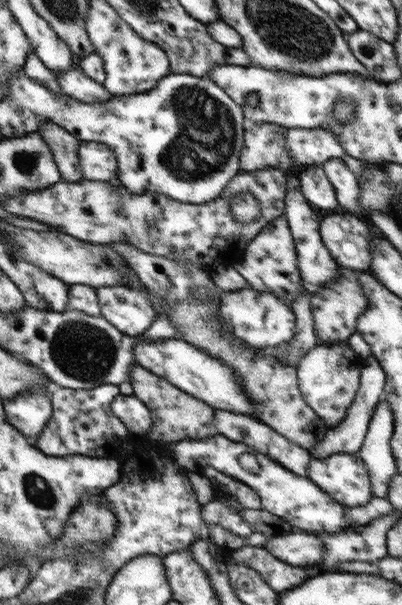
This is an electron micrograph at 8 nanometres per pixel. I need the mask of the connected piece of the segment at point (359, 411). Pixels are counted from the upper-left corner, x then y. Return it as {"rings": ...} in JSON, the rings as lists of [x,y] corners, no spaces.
{"rings":[[[373,356],[367,358],[366,368],[362,370],[362,388],[358,390],[354,404],[347,410],[346,418],[335,427],[329,427],[324,440],[311,450],[311,454],[317,459],[324,459],[332,454],[357,453],[362,447],[367,434],[375,407],[379,404],[386,385],[386,374],[379,361]]]}

